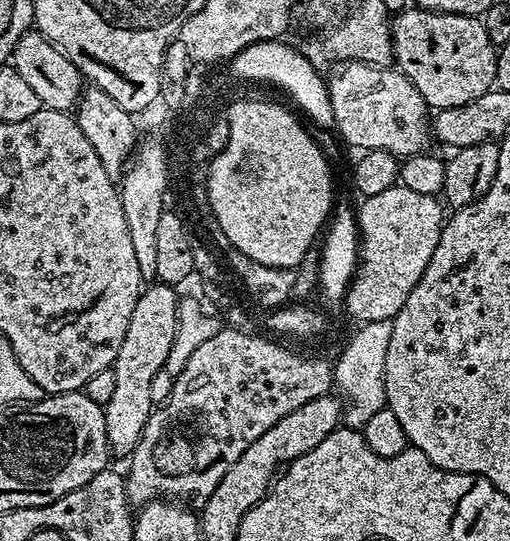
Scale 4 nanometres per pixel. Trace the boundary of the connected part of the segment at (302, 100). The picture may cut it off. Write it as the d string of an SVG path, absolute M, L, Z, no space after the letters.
M282 39L262 40L247 46L229 62L232 74L251 82L267 82L281 88L320 127L321 130L334 129L333 104L325 76L310 64L308 58L297 49L284 43Z

